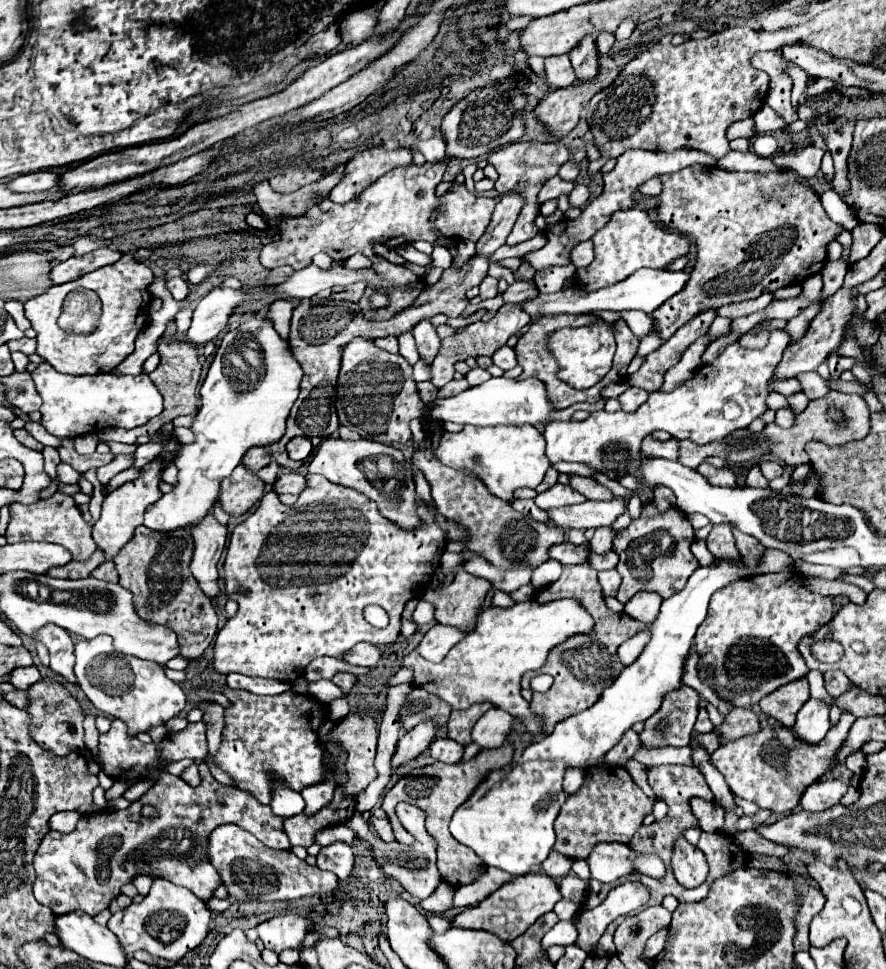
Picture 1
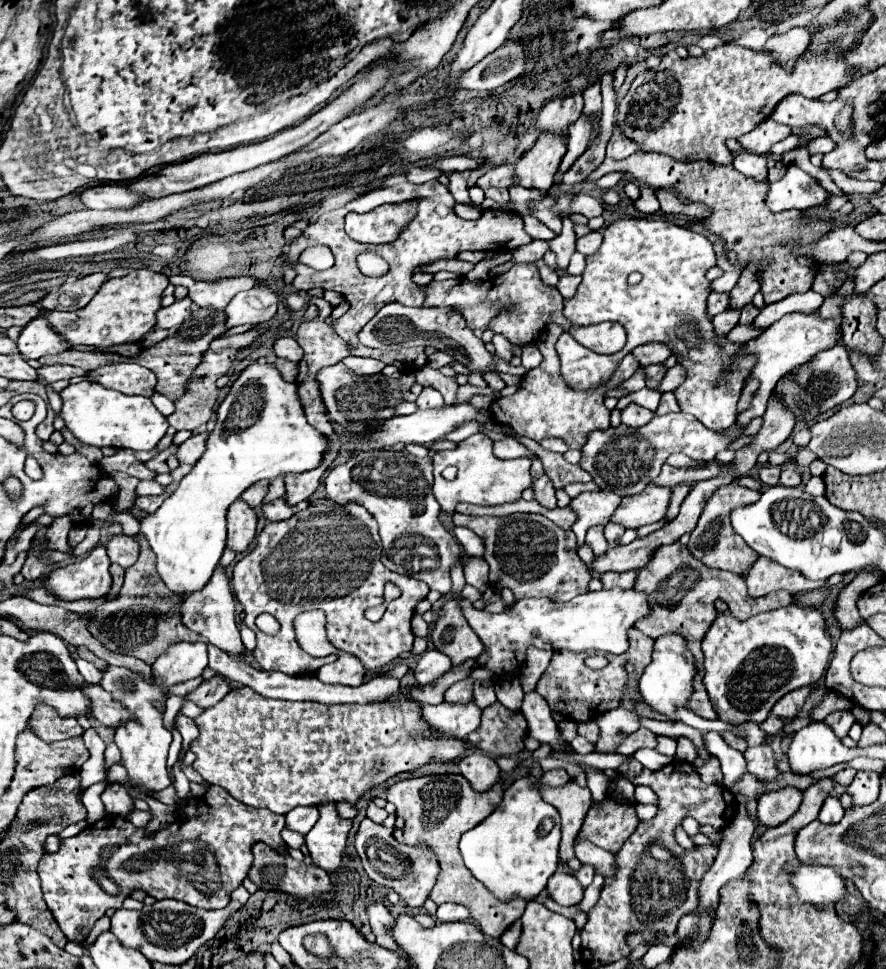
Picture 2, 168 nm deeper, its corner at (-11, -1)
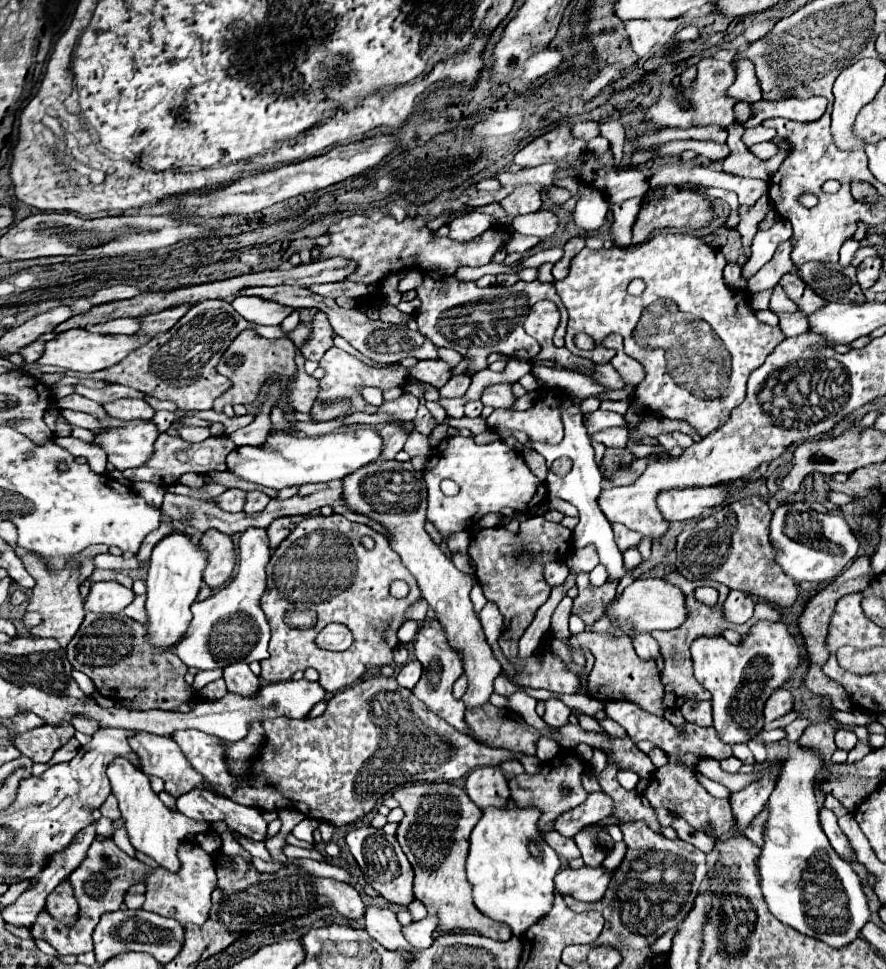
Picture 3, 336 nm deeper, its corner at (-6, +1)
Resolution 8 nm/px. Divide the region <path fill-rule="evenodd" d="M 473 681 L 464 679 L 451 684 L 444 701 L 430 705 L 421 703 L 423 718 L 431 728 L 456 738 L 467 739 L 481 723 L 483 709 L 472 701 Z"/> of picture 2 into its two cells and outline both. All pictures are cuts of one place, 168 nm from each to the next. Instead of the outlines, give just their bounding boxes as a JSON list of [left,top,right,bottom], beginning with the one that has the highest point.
[[444,678,473,704],[421,701,483,739]]

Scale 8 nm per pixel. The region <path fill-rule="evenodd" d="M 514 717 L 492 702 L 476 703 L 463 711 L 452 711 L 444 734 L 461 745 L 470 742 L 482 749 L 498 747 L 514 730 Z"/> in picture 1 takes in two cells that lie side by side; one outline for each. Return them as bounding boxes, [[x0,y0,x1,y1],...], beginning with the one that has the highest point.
[[444,702,494,745],[471,706,514,749]]

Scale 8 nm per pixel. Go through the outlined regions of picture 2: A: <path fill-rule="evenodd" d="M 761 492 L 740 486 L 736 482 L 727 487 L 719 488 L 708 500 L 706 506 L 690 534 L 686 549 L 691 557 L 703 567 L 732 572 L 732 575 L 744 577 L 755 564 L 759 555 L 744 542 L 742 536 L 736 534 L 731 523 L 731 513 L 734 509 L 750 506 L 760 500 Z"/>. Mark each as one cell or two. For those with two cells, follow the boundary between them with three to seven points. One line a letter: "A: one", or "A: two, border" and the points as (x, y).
A: one

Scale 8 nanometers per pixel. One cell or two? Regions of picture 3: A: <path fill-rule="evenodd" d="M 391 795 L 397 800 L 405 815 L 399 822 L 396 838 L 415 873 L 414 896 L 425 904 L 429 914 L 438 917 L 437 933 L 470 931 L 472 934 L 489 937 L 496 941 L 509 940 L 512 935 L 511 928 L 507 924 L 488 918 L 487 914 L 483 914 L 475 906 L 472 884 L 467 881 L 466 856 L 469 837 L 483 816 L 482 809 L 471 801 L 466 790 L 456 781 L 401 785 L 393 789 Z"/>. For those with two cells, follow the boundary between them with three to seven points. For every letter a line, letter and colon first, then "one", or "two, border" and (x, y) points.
A: one

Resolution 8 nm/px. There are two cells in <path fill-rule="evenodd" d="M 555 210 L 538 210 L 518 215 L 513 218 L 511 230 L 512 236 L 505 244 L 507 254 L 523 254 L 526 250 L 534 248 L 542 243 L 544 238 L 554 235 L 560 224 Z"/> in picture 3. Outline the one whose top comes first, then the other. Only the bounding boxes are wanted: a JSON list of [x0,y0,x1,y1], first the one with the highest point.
[[511,209,560,240],[505,232,542,254]]

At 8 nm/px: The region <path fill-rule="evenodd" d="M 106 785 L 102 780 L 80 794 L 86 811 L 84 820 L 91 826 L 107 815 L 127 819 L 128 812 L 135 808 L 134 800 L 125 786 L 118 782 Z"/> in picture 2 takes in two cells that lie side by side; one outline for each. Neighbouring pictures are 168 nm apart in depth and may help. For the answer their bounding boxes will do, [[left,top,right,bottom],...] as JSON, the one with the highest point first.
[[80,780,107,826],[101,782,134,819]]

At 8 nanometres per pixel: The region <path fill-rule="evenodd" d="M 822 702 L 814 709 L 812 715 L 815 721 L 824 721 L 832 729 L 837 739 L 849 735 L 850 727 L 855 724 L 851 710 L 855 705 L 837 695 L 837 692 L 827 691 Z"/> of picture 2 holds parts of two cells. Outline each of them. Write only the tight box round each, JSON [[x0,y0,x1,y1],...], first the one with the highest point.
[[812,690,855,721],[824,711,855,739]]

